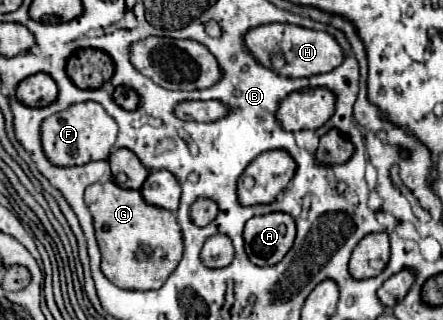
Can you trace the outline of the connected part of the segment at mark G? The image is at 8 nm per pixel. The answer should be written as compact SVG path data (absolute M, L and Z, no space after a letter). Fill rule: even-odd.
M113 180L87 186L85 204L93 214L95 236L101 250L101 272L119 288L161 288L183 256L183 236L175 214L147 204L139 190L119 188ZM139 248L151 250L151 256L137 258L135 254L139 252Z

